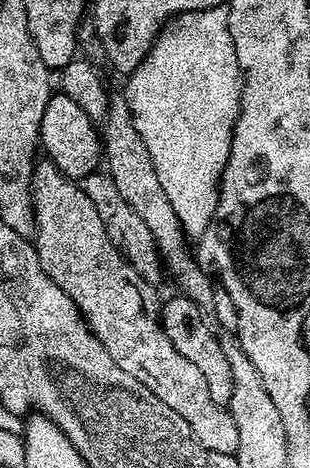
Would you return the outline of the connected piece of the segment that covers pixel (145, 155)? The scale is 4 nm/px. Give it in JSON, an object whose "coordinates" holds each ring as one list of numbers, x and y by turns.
{"coordinates":[[112,96,108,100,108,113,102,119,102,158,106,163,106,172,114,180,118,192,139,218,150,228,150,236,154,236,156,247,162,259,162,265,169,275,180,278,183,297,208,308,212,302,213,279,204,275,201,263,188,251,189,235,184,233,182,224,174,212,166,191,158,180,158,172,154,172,154,160,150,160,150,152,146,152,146,140,138,136,138,128,134,128,132,113,128,100,123,96]]}

